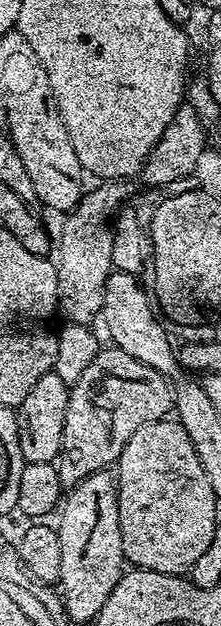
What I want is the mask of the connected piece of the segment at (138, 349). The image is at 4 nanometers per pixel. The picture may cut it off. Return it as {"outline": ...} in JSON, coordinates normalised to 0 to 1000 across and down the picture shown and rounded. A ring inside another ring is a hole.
{"outline":[[[511,430],[507,438],[480,447],[480,460],[466,462],[462,514],[480,518],[511,554],[552,562],[588,562],[588,569],[643,575],[665,585],[697,586],[747,604],[792,605],[792,597],[819,596],[824,591],[801,561],[787,553],[778,559],[778,546],[760,542],[756,530],[742,529],[747,516],[674,465],[670,470],[652,465],[652,457],[633,449],[638,446],[611,438]]]}

